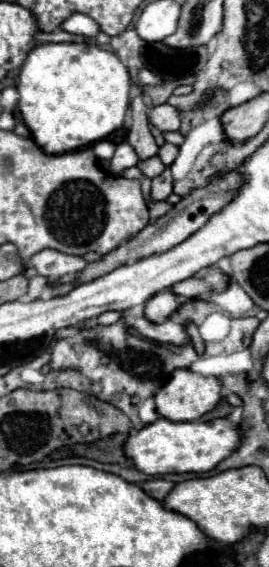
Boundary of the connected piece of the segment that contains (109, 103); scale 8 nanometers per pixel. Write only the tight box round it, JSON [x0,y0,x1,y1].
[16,42,130,154]

